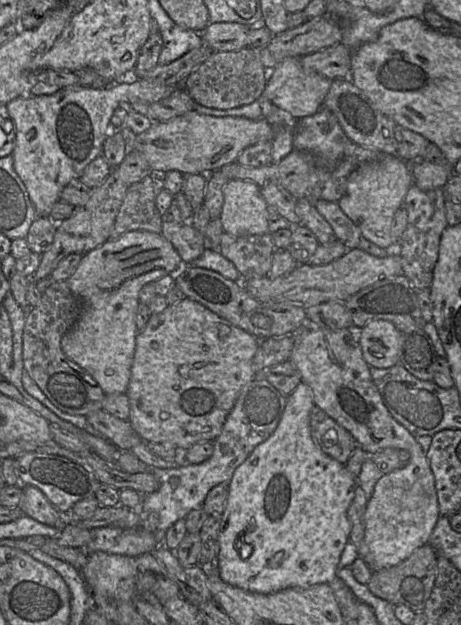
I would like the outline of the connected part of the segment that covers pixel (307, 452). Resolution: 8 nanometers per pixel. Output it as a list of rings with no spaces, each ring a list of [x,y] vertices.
[[[301,381],[286,398],[284,411],[274,432],[253,449],[228,482],[216,562],[221,579],[232,586],[249,592],[271,594],[286,588],[329,584],[337,574],[341,553],[349,541],[347,510],[358,482],[344,464],[323,453],[312,439],[310,412],[313,406],[313,392]]]

